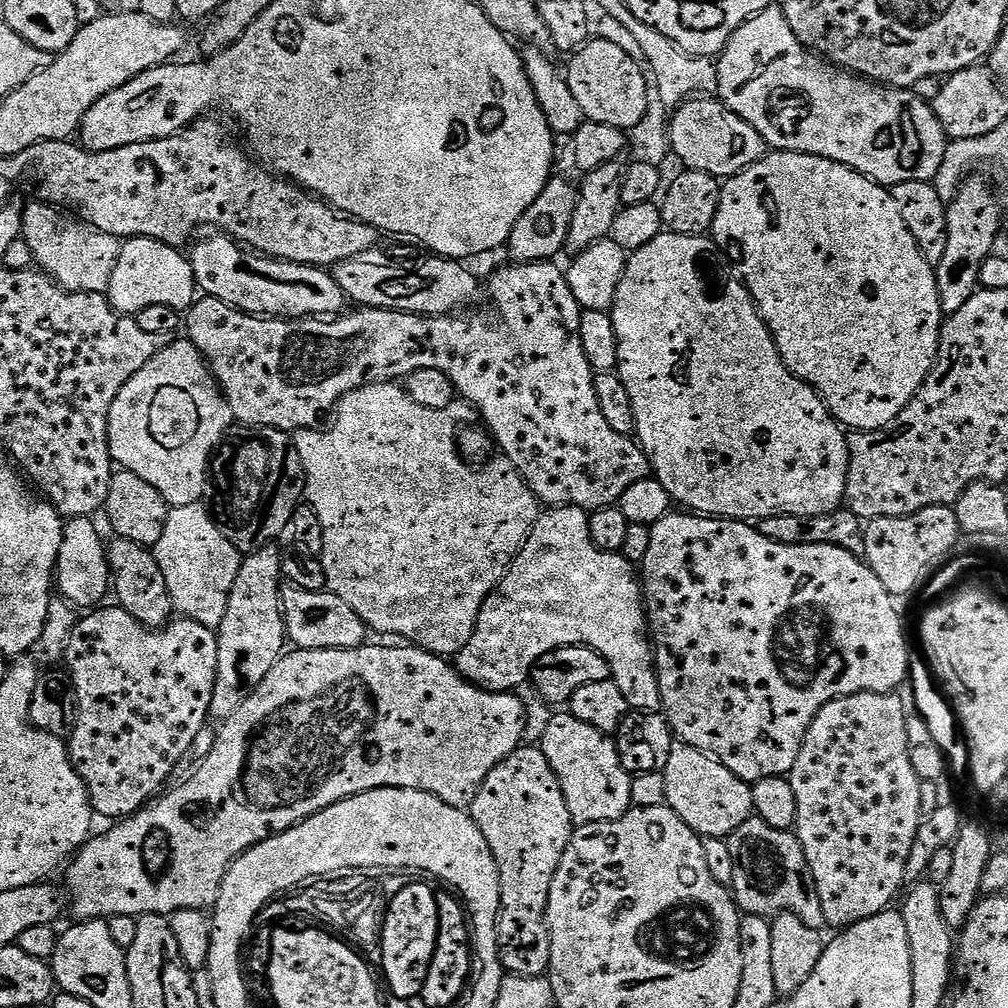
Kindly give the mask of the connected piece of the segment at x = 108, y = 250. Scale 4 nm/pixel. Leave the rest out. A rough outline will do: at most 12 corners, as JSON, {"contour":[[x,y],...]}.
{"contour":[[47,202],[24,209],[22,240],[67,292],[107,293],[121,237]]}

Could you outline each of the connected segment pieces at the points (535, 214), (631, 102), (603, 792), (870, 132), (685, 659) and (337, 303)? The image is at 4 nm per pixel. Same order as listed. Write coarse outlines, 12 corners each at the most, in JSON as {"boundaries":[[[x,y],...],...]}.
{"boundaries":[[[553,175],[514,222],[506,252],[518,264],[565,251],[578,188]],[[599,38],[566,79],[585,121],[634,129],[647,112],[640,60]],[[560,710],[538,747],[573,825],[632,808],[617,741]],[[779,6],[717,93],[769,149],[885,186],[935,181],[929,101],[808,51]],[[651,526],[662,715],[750,786],[818,710],[896,692],[861,557]],[[227,234],[193,243],[196,287],[251,316],[331,318],[331,271]]]}

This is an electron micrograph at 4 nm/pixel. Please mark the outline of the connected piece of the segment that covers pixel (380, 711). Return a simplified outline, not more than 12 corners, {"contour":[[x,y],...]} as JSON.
{"contour":[[425,648],[289,651],[71,857],[77,921],[215,909],[379,788],[471,809],[528,712]]}

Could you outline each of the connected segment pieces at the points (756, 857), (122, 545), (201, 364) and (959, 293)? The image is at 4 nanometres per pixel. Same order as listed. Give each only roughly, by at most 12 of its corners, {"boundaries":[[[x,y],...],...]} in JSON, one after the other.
{"boundaries":[[[753,818],[726,839],[741,913],[825,927],[795,831]],[[107,545],[115,603],[147,628],[173,619],[152,548]],[[179,340],[110,406],[123,471],[198,504],[234,424],[203,352]],[[973,175],[948,204],[934,265],[940,311],[978,290],[1000,236],[993,189]]]}

